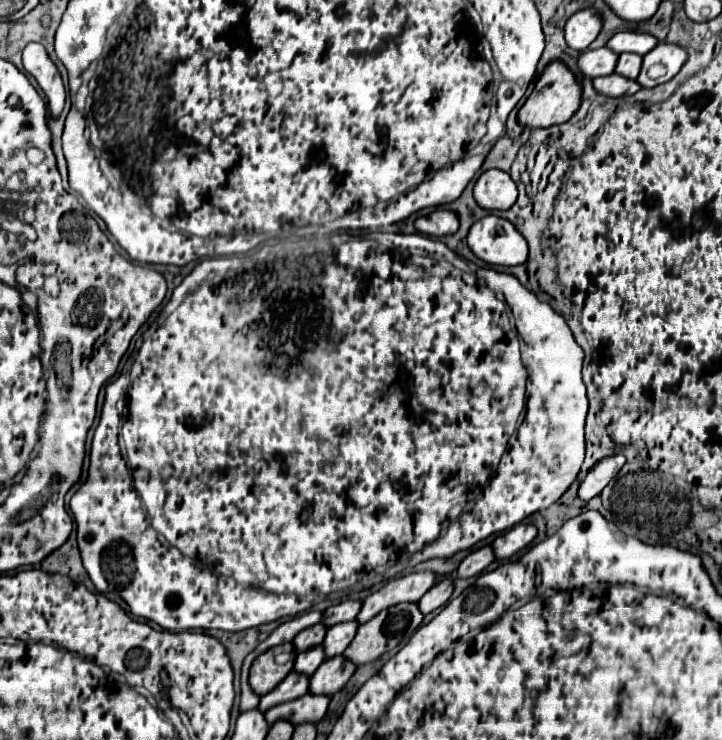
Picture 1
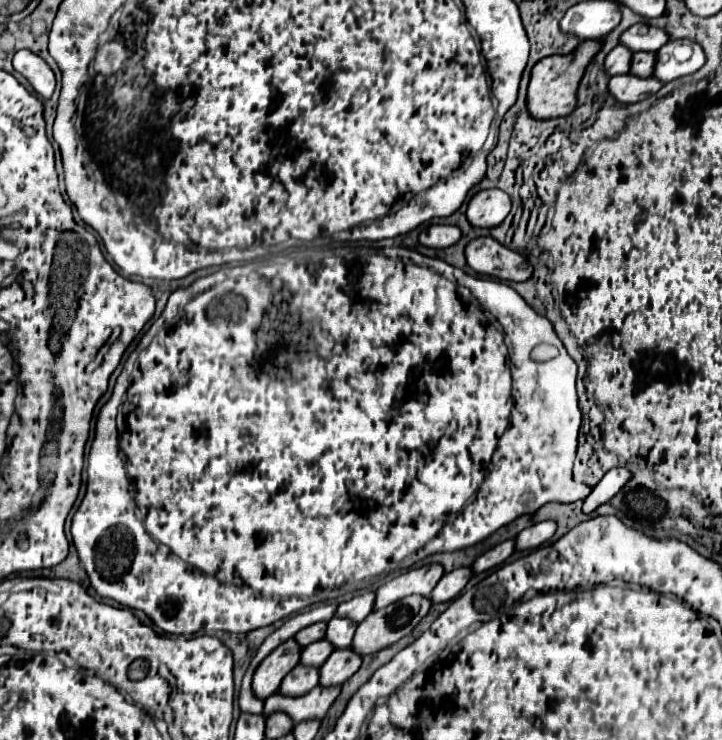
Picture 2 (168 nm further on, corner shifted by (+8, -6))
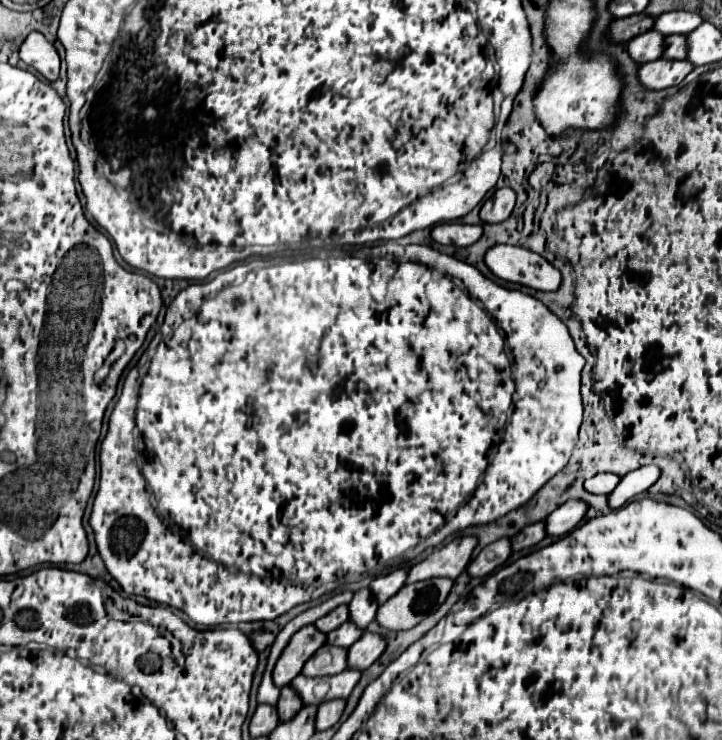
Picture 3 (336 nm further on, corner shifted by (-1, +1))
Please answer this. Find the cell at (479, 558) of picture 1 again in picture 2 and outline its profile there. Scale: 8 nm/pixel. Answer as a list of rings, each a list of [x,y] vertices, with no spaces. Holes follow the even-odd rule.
[[[505,540],[501,544],[493,546],[491,550],[487,550],[483,556],[479,556],[477,562],[473,564],[473,570],[485,572],[485,570],[491,570],[495,566],[501,566],[513,552],[515,552],[515,540]]]

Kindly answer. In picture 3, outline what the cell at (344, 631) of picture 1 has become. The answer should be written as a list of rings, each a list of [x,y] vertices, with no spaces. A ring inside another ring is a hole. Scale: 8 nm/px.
[[[362,589],[362,591],[356,591],[356,593],[354,593],[354,599],[350,601],[348,609],[350,609],[350,621],[352,621],[358,629],[364,631],[364,629],[368,627],[368,623],[374,621],[378,603],[376,603],[376,599],[370,595],[370,589]]]

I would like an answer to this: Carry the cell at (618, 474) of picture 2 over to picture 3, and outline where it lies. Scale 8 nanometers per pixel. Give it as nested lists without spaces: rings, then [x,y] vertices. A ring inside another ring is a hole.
[[[646,465],[646,467],[640,467],[636,471],[630,471],[626,473],[622,479],[620,479],[620,485],[616,485],[616,489],[608,495],[608,505],[612,509],[618,509],[622,505],[626,505],[628,501],[632,501],[634,497],[646,493],[646,489],[656,483],[660,471],[656,465]]]

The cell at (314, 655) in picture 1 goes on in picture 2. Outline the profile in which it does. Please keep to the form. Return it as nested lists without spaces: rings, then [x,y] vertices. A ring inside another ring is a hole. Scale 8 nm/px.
[[[319,640],[307,648],[303,648],[303,654],[301,654],[301,664],[323,664],[329,654],[335,650],[335,646],[329,642],[329,640]]]

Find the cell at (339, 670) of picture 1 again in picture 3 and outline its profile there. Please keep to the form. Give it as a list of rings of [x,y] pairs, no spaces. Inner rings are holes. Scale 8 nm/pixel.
[[[364,631],[362,637],[348,647],[348,667],[356,671],[368,669],[386,649],[386,641],[378,633]]]

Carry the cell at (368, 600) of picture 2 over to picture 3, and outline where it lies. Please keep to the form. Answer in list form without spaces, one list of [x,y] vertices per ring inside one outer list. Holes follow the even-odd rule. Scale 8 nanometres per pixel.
[[[396,569],[390,575],[382,575],[370,583],[370,591],[372,591],[374,599],[378,601],[378,605],[386,603],[394,593],[400,591],[400,587],[404,585],[406,573],[408,573],[408,569]]]

